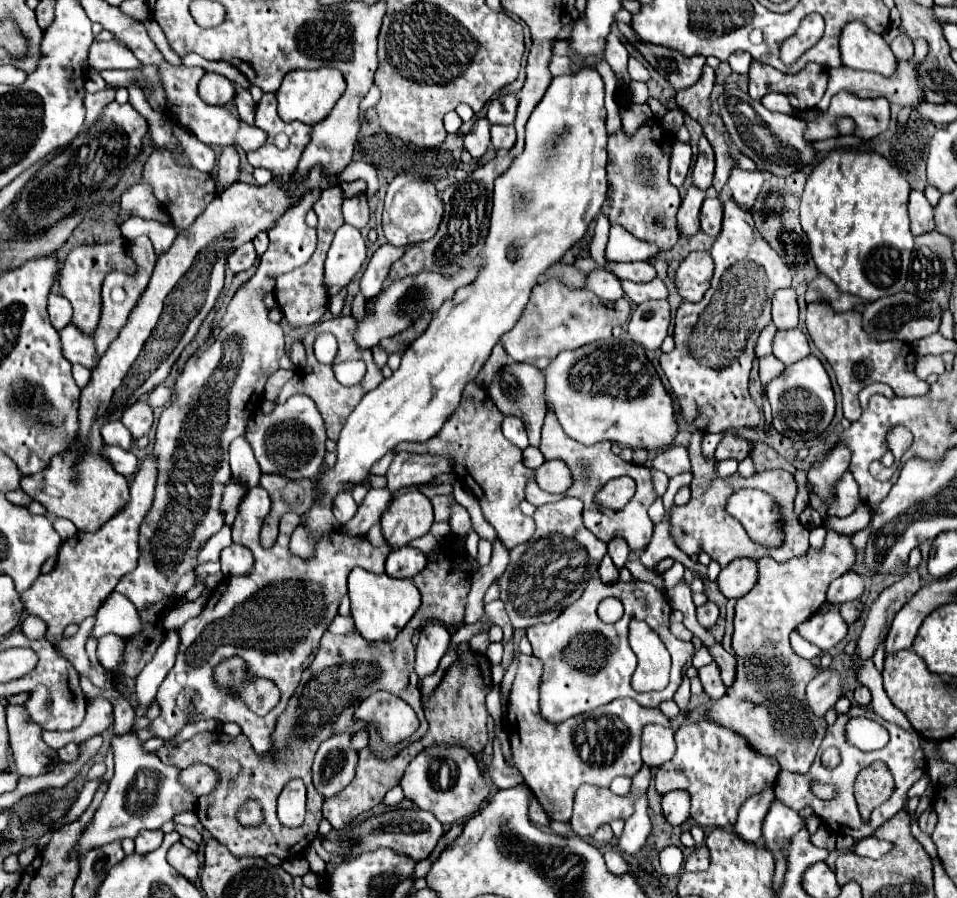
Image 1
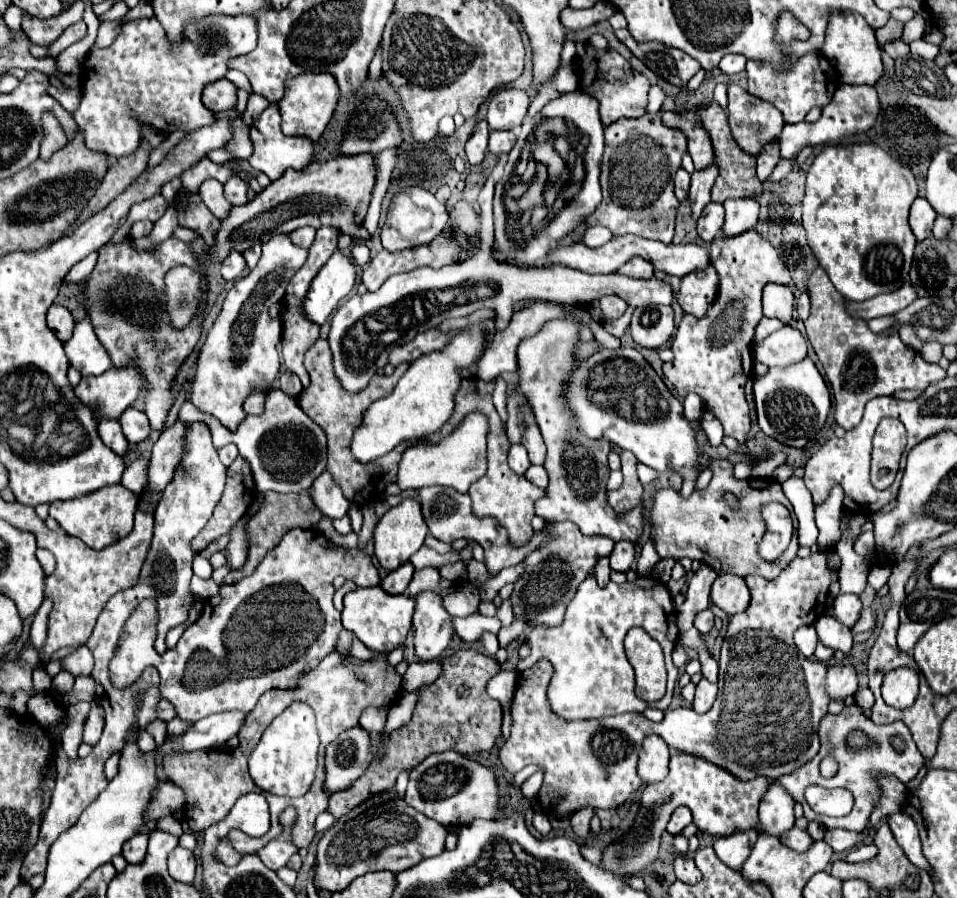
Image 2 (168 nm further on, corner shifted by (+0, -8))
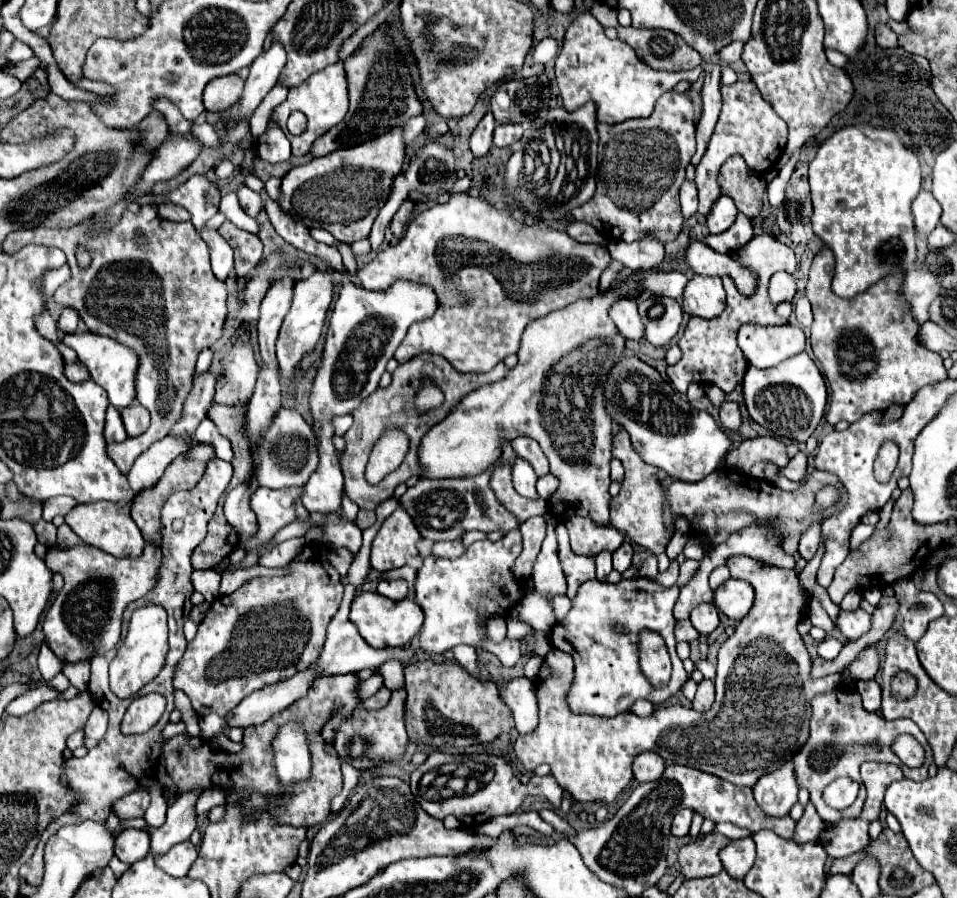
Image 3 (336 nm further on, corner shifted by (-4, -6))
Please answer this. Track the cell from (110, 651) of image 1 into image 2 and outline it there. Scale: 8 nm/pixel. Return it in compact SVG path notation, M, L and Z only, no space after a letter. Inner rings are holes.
M81 646L75 654L69 654L61 660L63 670L71 672L73 676L81 676L81 674L91 674L93 666L95 666L95 658L93 652L87 646Z

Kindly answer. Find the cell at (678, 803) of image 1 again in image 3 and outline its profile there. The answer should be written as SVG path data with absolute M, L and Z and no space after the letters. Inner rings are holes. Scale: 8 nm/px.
M685 808L679 814L675 814L673 818L673 826L671 826L671 834L673 836L687 836L689 826L691 826L691 818L693 818L693 810Z

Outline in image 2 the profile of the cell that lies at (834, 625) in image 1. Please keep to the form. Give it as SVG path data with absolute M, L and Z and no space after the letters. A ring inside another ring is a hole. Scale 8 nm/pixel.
M823 614L817 622L815 622L815 630L819 640L833 650L841 650L845 656L849 656L851 646L853 646L853 638L851 638L851 630L845 624L839 624L839 620L835 620L835 616L831 614Z

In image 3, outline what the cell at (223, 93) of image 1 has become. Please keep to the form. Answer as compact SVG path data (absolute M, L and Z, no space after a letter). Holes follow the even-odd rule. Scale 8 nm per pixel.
M235 74L213 78L203 90L203 106L207 112L223 112L231 108L243 92L243 80Z

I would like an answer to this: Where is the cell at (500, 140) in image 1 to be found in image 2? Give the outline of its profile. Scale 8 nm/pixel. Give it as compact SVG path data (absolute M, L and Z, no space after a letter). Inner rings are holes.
M491 132L491 136L489 136L489 152L497 154L497 156L511 152L513 144L515 144L513 132Z

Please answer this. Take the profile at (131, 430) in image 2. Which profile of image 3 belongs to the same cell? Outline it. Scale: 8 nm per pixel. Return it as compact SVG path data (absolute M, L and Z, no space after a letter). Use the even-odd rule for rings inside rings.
M139 404L123 408L121 410L121 418L123 418L123 424L125 424L127 436L139 436L149 426L149 412Z

